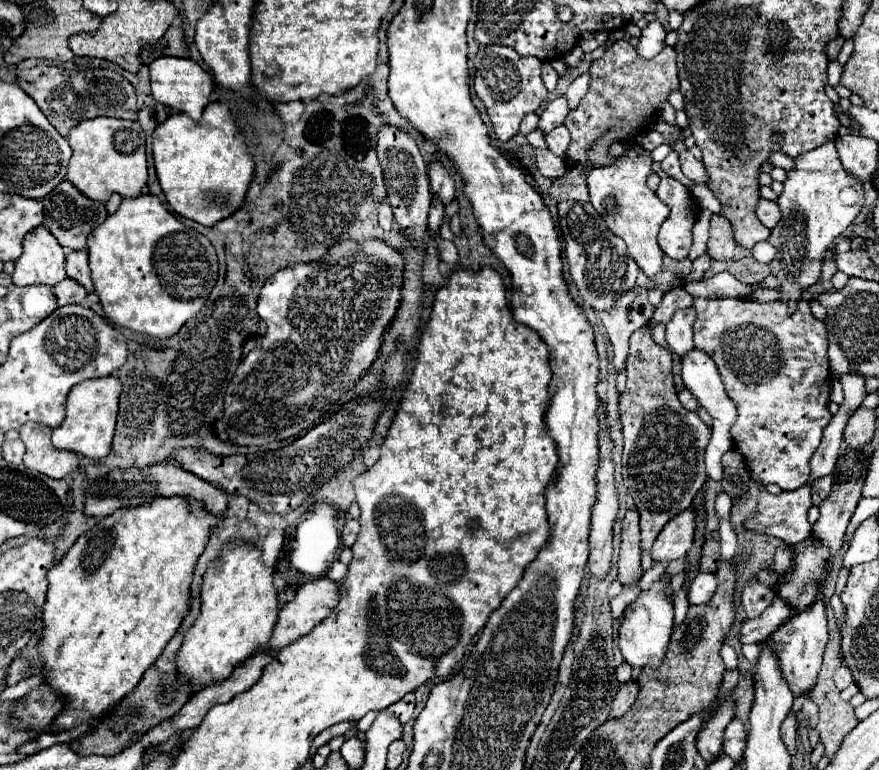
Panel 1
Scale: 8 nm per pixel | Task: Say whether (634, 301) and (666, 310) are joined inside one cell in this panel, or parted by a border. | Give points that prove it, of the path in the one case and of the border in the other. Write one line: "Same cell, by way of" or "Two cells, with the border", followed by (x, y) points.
Two cells, with the border (626, 367), (628, 352), (630, 349), (629, 339), (637, 329), (646, 326), (646, 324), (650, 321), (650, 318), (653, 316), (655, 308)

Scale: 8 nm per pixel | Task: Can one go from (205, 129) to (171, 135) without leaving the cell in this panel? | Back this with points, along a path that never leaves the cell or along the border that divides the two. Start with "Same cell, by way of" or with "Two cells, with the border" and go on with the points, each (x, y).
Same cell, by way of (188, 137)

